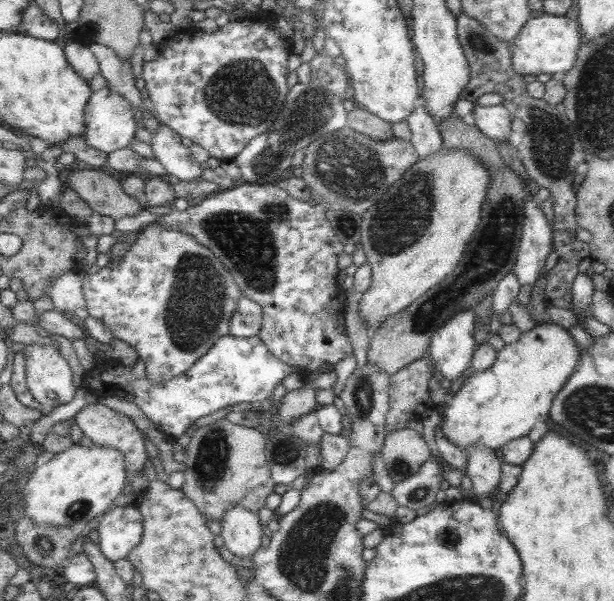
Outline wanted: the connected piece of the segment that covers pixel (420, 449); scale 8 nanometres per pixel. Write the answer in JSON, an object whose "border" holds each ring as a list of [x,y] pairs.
{"border":[[[406,427],[387,434],[380,452],[386,472],[393,483],[411,477],[423,462],[431,458],[422,436]]]}

